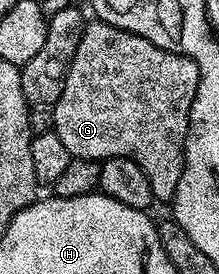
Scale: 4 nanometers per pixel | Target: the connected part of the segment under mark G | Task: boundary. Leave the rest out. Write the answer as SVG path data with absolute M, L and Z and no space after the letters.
M99 19L86 23L65 79L65 89L51 105L51 130L67 146L70 157L100 162L127 158L147 174L154 201L172 201L185 165L185 139L191 106L199 90L199 66L192 56L155 46L147 38Z

